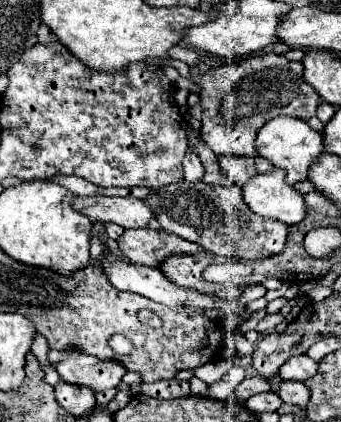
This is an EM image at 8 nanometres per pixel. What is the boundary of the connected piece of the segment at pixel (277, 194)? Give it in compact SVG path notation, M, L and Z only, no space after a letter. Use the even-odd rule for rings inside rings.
M283 169L253 175L241 191L247 207L261 217L277 219L287 225L295 225L305 219L307 207L303 195L285 183Z

